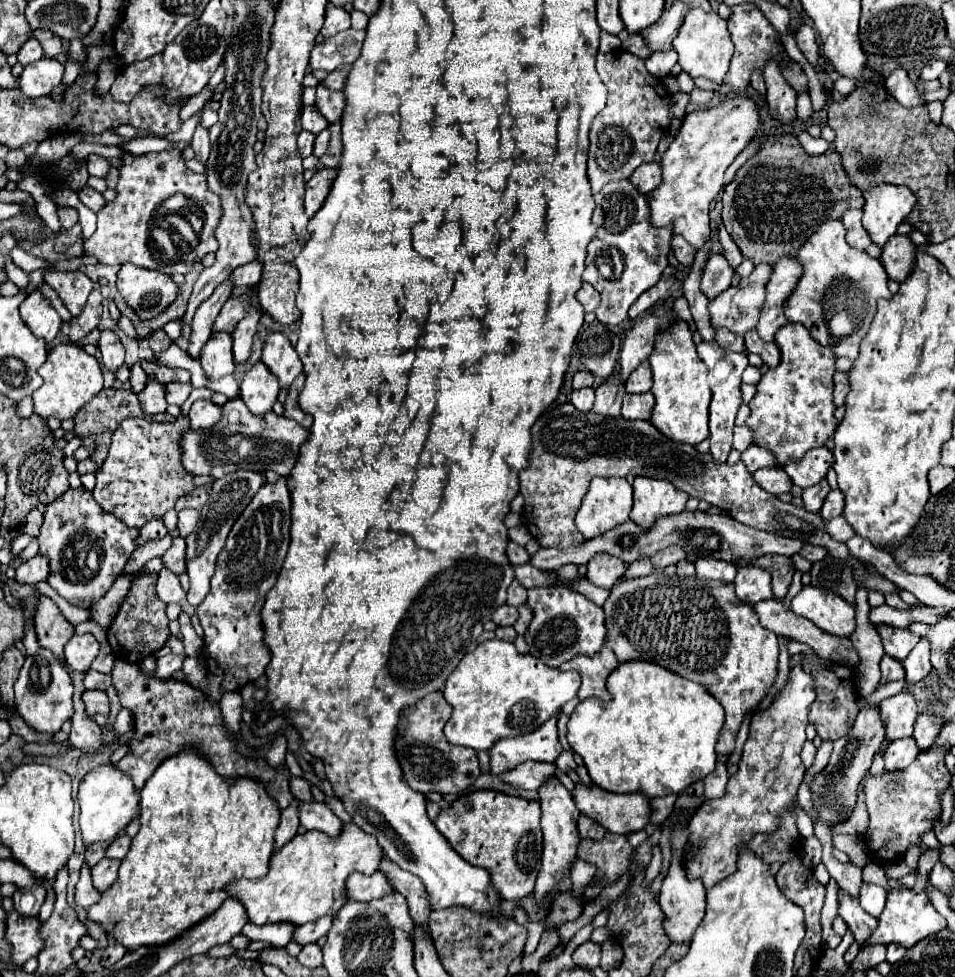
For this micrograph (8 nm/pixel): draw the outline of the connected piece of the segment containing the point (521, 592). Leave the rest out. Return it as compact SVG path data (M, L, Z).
M513 581L513 583L509 585L509 589L507 589L507 605L519 607L519 605L525 603L525 599L527 599L525 587L521 587L519 581Z

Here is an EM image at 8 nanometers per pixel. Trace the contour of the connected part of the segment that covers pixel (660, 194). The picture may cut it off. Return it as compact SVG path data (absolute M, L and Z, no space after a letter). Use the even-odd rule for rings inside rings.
M745 95L725 99L715 107L687 113L681 133L661 159L663 183L649 193L651 223L655 227L665 227L673 221L675 233L683 235L699 251L711 233L709 203L723 187L723 173L757 135L759 125L759 105Z

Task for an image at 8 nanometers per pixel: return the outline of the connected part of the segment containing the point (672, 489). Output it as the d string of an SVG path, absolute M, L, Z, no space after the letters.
M635 477L633 499L635 503L631 511L631 521L635 521L643 529L649 529L657 517L681 513L689 495L677 491L677 487L669 485L669 481Z

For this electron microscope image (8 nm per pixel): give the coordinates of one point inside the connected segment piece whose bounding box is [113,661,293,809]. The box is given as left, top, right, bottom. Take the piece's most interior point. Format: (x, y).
(170, 714)

